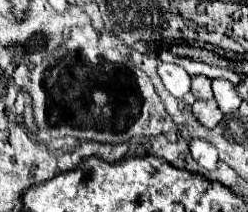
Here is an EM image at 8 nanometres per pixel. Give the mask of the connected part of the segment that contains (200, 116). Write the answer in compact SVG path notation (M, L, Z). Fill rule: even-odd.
M211 99L211 101L195 101L191 111L193 111L195 119L207 129L213 129L223 117L223 113L219 115L219 107L217 107L215 99Z

